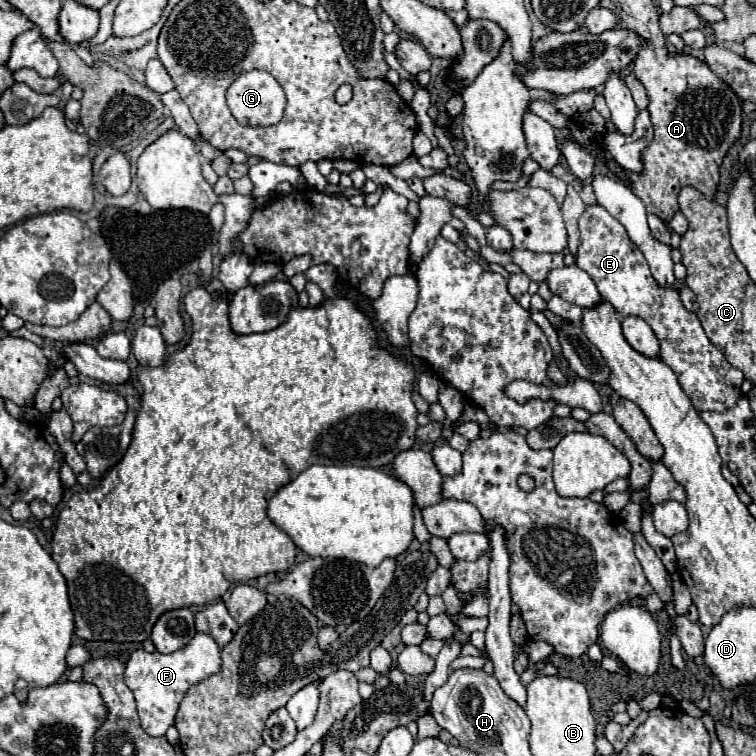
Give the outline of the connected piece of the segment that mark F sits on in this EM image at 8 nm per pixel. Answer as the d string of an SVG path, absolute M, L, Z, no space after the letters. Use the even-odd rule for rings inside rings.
M196 633L196 637L186 647L170 655L162 655L158 651L146 653L144 649L134 651L128 659L124 681L136 697L142 729L152 737L164 735L166 729L174 723L178 705L186 695L188 687L208 679L218 671L220 671L220 647L210 635L204 635L204 633ZM148 695L150 695L150 715L148 715Z

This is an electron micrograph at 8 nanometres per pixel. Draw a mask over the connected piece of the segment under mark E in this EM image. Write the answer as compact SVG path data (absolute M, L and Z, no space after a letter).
M590 205L586 207L586 211L582 213L580 217L580 247L578 247L578 255L576 255L576 265L580 269L584 269L596 283L602 299L610 301L614 305L614 309L620 313L620 315L638 315L642 317L650 327L652 331L656 333L658 337L658 343L660 343L660 361L664 361L678 377L678 383L682 387L682 391L690 397L692 405L696 411L726 411L730 407L736 405L736 401L742 397L740 393L740 385L744 381L744 375L734 369L724 353L720 349L716 349L710 339L706 337L698 317L690 311L684 309L680 297L678 297L678 289L662 289L658 287L658 283L654 281L648 265L646 265L646 259L642 257L642 253L638 253L636 245L630 241L630 237L626 237L626 229L622 229L622 223L614 217L610 217L610 213L606 209L602 209L602 205Z

